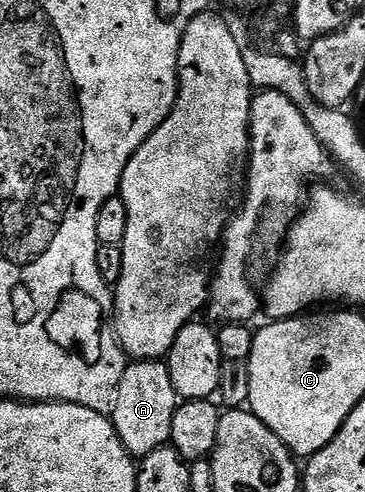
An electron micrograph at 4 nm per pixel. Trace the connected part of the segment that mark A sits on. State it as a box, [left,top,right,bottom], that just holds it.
[112,360,180,458]

